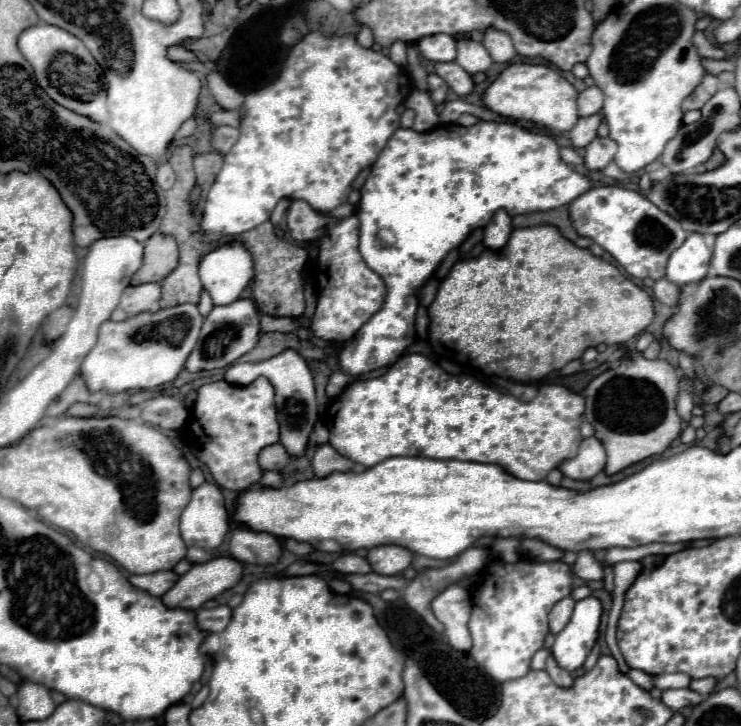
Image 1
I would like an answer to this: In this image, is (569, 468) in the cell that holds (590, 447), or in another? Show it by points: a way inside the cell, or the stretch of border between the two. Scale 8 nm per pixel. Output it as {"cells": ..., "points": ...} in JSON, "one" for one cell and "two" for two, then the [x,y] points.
{"cells":"one","points":[[581,459]]}

